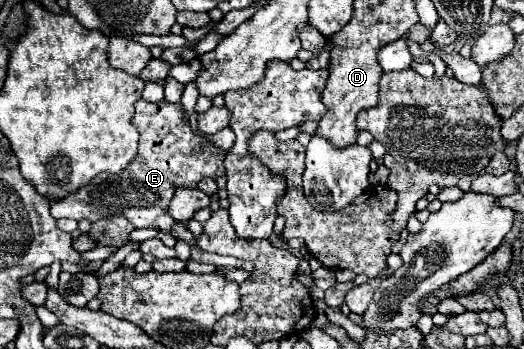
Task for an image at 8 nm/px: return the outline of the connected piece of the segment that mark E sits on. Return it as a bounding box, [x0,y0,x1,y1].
[50,102,226,234]

